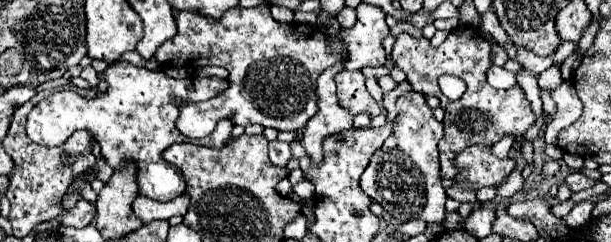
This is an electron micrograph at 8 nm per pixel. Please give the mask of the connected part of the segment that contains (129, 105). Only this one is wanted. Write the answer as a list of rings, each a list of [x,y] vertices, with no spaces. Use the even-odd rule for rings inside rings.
[[[116,62],[116,64],[110,64],[106,70],[104,70],[104,78],[106,78],[106,82],[108,82],[108,90],[104,92],[104,94],[100,94],[98,98],[94,98],[94,100],[84,100],[80,94],[76,94],[76,92],[72,92],[72,90],[58,90],[56,94],[52,94],[52,96],[48,96],[48,98],[44,98],[42,102],[38,102],[34,108],[32,108],[32,112],[28,114],[28,126],[26,126],[26,132],[28,132],[28,138],[32,140],[32,142],[36,142],[36,144],[40,144],[40,146],[62,146],[70,136],[72,136],[72,132],[76,132],[76,130],[88,130],[92,136],[94,136],[94,140],[100,144],[100,148],[102,148],[102,156],[104,156],[104,160],[108,162],[108,166],[112,166],[112,170],[122,170],[126,164],[134,164],[136,168],[138,168],[138,190],[140,190],[140,194],[142,196],[146,196],[146,198],[152,198],[152,200],[158,200],[158,202],[168,202],[168,200],[172,200],[172,198],[176,198],[178,194],[184,194],[184,192],[178,192],[178,188],[180,188],[180,184],[178,184],[178,170],[174,170],[174,168],[170,168],[168,166],[168,162],[162,162],[162,150],[166,150],[170,144],[172,144],[172,140],[176,142],[176,140],[182,140],[180,138],[180,134],[178,134],[178,130],[176,130],[176,118],[178,118],[178,106],[176,106],[176,102],[174,100],[206,100],[206,98],[214,98],[216,94],[220,94],[220,92],[224,92],[226,88],[228,88],[228,80],[222,80],[222,78],[184,78],[184,80],[174,80],[174,78],[170,78],[170,76],[166,76],[166,74],[156,74],[156,72],[150,72],[150,70],[146,70],[146,68],[138,68],[138,66],[134,66],[134,64],[130,64],[130,62]]]

